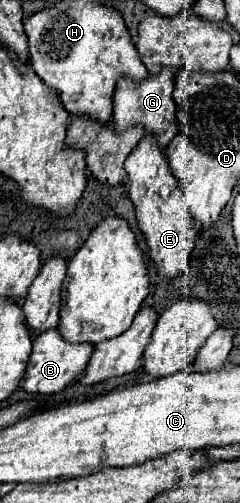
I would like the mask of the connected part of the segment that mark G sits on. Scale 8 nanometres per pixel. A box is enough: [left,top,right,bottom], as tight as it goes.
[113,68,177,148]

